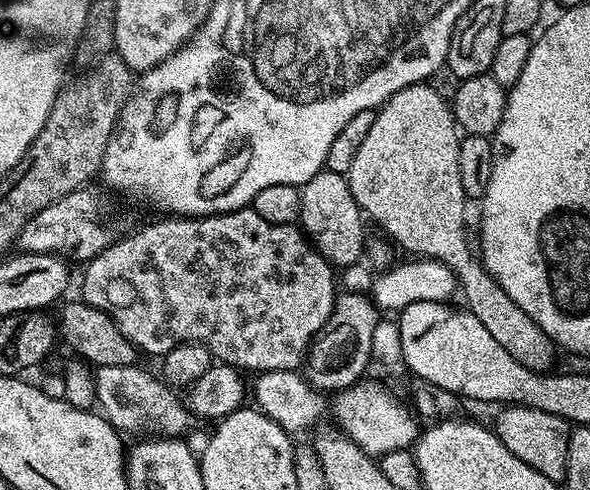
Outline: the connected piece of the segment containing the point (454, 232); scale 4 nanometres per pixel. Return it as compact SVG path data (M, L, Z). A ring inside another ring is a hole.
M429 83L410 84L404 90L390 97L385 104L375 111L375 122L369 127L364 142L361 143L352 161L348 173L352 198L361 211L370 216L387 232L385 235L399 249L410 252L411 257L438 260L446 264L454 272L454 279L460 285L460 296L466 299L465 307L473 316L480 318L484 330L520 362L520 366L528 366L533 372L548 372L555 367L554 341L504 294L501 286L486 273L486 269L470 253L470 244L466 241L466 207L468 201L464 194L464 186L460 186L460 166L458 165L459 129L454 123L451 105L432 88Z

